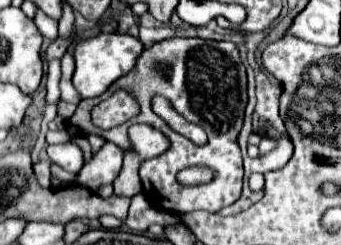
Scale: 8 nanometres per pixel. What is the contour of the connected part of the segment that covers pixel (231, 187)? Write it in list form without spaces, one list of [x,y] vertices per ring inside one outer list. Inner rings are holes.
[[[171,37],[171,39],[163,39],[163,41],[157,41],[151,47],[146,47],[138,57],[133,69],[127,75],[123,75],[121,79],[117,79],[105,93],[99,95],[99,97],[83,99],[77,105],[77,111],[73,113],[73,117],[67,121],[67,125],[73,127],[73,129],[77,127],[83,135],[99,135],[105,141],[111,141],[111,143],[119,145],[121,149],[127,149],[129,147],[127,129],[135,123],[155,125],[155,117],[157,117],[157,127],[161,127],[161,133],[169,131],[171,147],[165,153],[141,163],[139,175],[141,175],[141,181],[143,181],[145,197],[153,203],[153,189],[155,189],[155,193],[157,193],[155,195],[155,205],[159,205],[161,209],[167,209],[167,211],[179,213],[179,215],[199,211],[199,209],[215,213],[221,207],[227,207],[227,205],[235,203],[241,197],[243,163],[241,163],[241,151],[237,147],[237,135],[239,135],[241,125],[243,125],[245,105],[247,105],[247,75],[245,75],[245,67],[239,59],[239,51],[237,51],[235,43]],[[157,61],[163,61],[163,63],[169,65],[169,75],[167,77],[155,75],[153,67],[155,67]],[[119,87],[137,93],[137,99],[141,103],[141,113],[135,119],[131,119],[131,121],[127,121],[119,127],[113,127],[109,131],[93,127],[91,115],[89,115],[93,105],[109,98],[111,93]],[[155,95],[165,97],[173,105],[173,109],[177,113],[181,113],[189,123],[201,125],[205,129],[209,141],[203,147],[195,147],[195,143],[191,143],[189,139],[175,133],[151,109],[151,99]],[[191,147],[195,147],[195,151],[191,151]],[[197,165],[213,169],[213,173],[215,173],[213,181],[193,187],[193,185],[181,185],[175,179],[181,169],[197,167]]]

